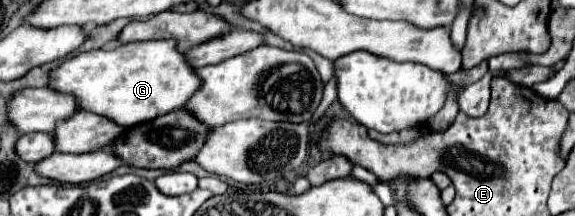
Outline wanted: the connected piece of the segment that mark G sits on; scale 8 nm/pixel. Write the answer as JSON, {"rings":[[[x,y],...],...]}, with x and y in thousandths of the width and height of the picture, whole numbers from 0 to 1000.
{"rings":[[[303,181],[216,199],[195,227],[167,227],[115,273],[87,338],[87,403],[136,449],[143,505],[198,551],[212,588],[233,588],[323,486],[351,403],[351,366],[310,236]]]}

